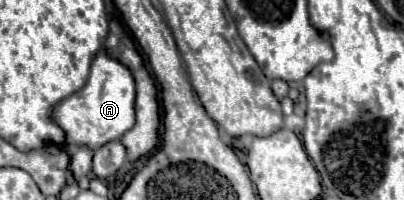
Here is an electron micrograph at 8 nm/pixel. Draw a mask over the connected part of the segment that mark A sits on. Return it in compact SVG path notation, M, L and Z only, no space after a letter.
M102 50L90 66L86 86L58 102L52 108L52 120L66 134L64 144L78 144L96 150L106 142L120 140L120 136L134 126L134 98L136 90L132 72Z

